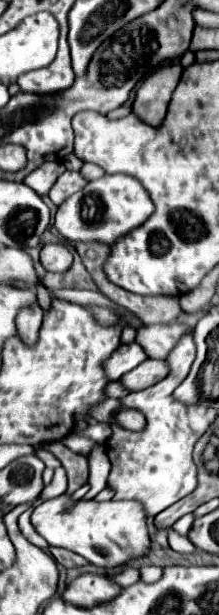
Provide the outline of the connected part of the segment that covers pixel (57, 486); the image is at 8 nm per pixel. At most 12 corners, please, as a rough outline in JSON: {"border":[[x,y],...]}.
{"border":[[57,467],[53,481],[43,489],[45,501],[67,491],[67,473]]}

